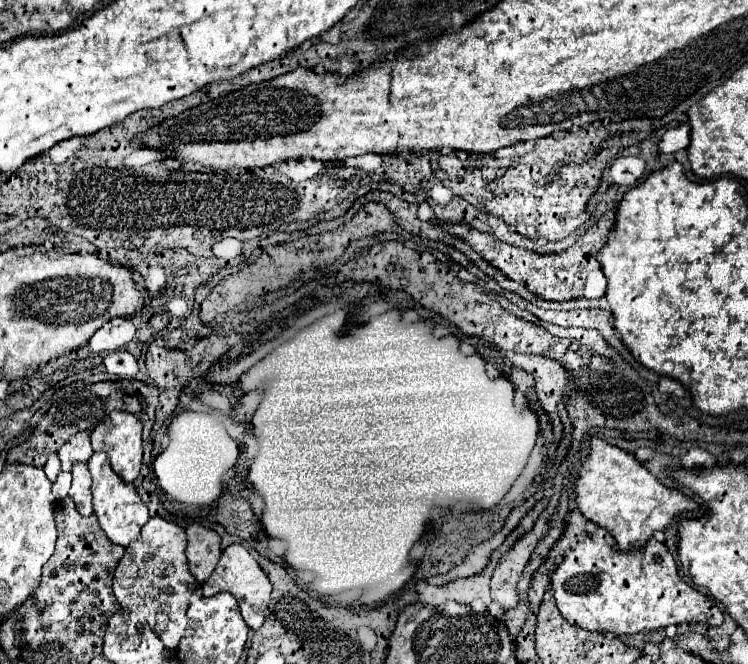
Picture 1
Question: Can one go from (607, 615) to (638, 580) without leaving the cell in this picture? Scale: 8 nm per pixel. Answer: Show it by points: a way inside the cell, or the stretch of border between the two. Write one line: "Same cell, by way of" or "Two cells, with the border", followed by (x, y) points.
Same cell, by way of (610, 597), (628, 593)

